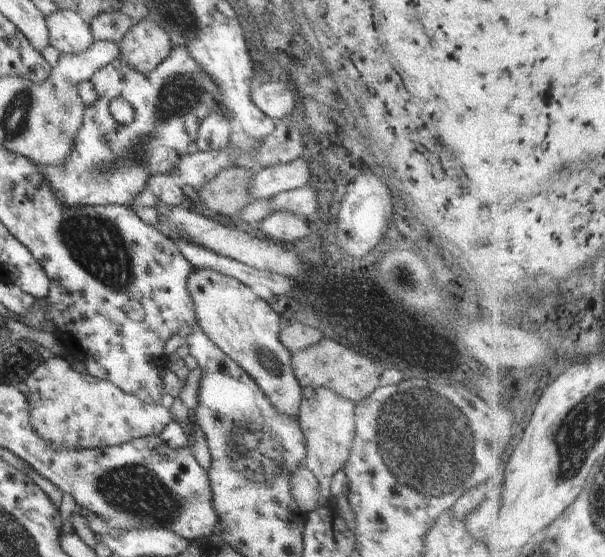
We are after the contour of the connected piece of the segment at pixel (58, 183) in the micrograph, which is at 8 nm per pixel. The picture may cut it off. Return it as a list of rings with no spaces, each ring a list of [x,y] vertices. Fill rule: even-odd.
[[[174,47],[147,75],[135,71],[129,64],[114,59],[108,66],[97,70],[90,80],[98,94],[94,104],[85,107],[83,123],[75,136],[75,144],[62,166],[37,165],[56,200],[63,207],[120,205],[130,207],[136,197],[146,188],[152,175],[170,175],[184,155],[188,146],[196,140],[200,123],[220,106],[220,88],[205,74],[205,70],[189,55],[186,47]],[[124,98],[134,109],[134,120],[126,125],[118,123],[110,113],[110,102]]]

